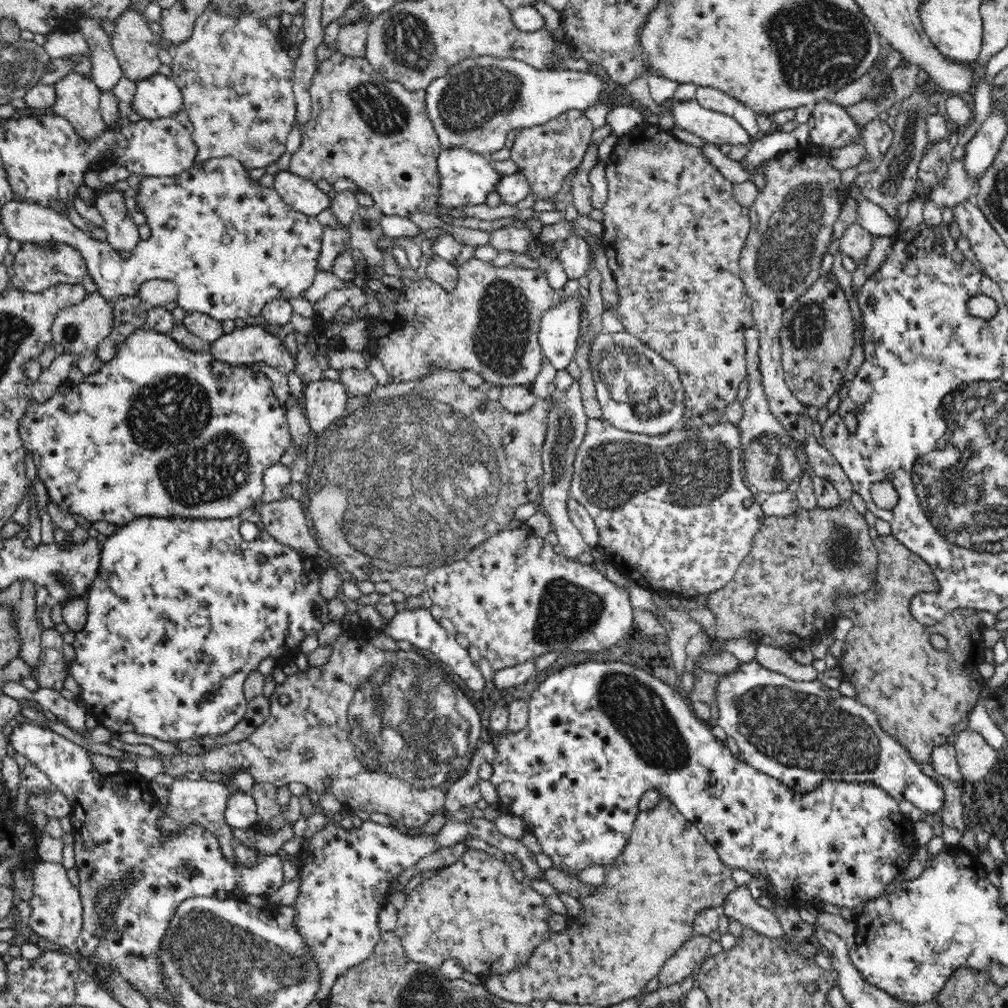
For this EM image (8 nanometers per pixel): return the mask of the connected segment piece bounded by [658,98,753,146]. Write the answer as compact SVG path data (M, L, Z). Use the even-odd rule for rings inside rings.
M670 98L658 105L662 110L668 110L668 113L674 115L682 130L691 132L711 144L749 145L753 140L734 118L704 108L696 99L684 102Z

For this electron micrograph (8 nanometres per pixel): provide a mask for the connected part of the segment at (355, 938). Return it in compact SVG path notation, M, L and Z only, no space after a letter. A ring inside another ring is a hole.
M484 817L474 819L472 824L448 819L436 835L406 835L399 832L397 827L381 826L371 820L364 822L360 828L341 828L340 824L332 822L315 834L306 851L308 860L298 875L302 881L293 907L297 912L295 925L298 933L304 937L306 945L313 952L313 958L321 966L316 999L323 1002L323 998L331 994L336 977L366 960L381 940L378 910L389 902L390 882L396 880L399 873L416 865L424 856L462 843L471 835L518 858L524 865L521 875L526 880L544 880L543 870L536 864L532 852L519 840L503 836L494 822Z

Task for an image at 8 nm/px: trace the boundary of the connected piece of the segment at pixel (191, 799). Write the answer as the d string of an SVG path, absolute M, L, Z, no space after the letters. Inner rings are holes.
M238 771L230 775L231 780L227 783L209 782L206 779L189 781L181 780L179 777L176 778L170 787L170 806L164 810L166 816L164 816L163 824L166 831L191 825L198 825L208 829L208 831L214 833L218 841L220 841L225 860L228 860L235 868L238 868L240 864L238 864L234 847L232 847L232 842L234 842L232 835L233 830L231 830L231 827L226 823L225 809L227 801L231 796L230 792L234 792L234 790L251 792L255 782L248 771Z

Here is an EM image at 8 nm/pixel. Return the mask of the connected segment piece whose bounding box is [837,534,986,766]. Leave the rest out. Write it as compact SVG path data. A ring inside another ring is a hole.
M894 534L880 535L873 543L879 558L875 585L870 592L858 594L854 598L850 596L838 602L840 615L844 614L846 618L850 618L854 625L845 639L837 667L841 670L844 680L853 684L858 702L869 706L877 714L884 732L905 746L917 763L933 766L933 748L948 742L948 736L954 732L956 724L962 722L968 710L973 710L976 706L980 686L986 682L978 670L986 650L982 642L986 626L974 609L950 611L940 623L932 626L920 624L910 613L910 602L920 592L940 592L939 582L932 567L920 555L898 542ZM932 634L944 635L947 640L946 648L933 647L930 642Z

